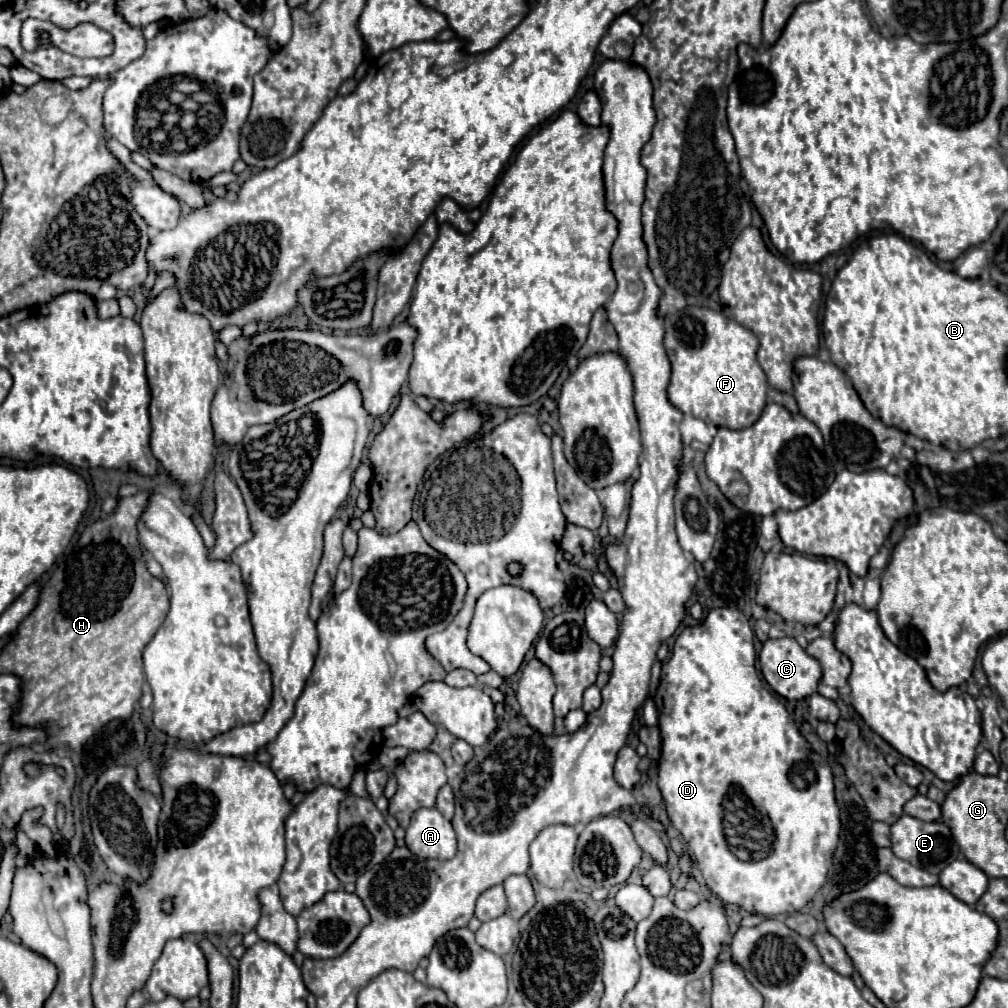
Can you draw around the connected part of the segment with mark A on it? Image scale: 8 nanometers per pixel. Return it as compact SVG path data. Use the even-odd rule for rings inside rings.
M420 808L406 828L406 846L420 858L446 860L456 854L456 834L436 808Z

